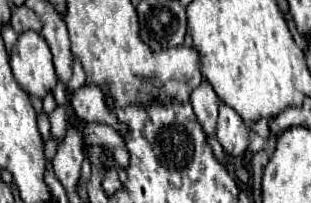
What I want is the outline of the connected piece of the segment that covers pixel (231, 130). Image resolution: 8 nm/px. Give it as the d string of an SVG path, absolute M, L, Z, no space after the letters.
M221 104L219 108L219 120L215 130L221 146L231 158L243 158L249 146L249 128L243 124L243 118L231 110L227 104Z

